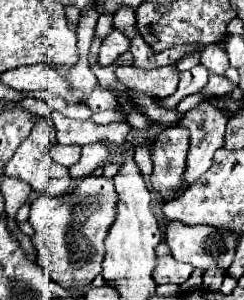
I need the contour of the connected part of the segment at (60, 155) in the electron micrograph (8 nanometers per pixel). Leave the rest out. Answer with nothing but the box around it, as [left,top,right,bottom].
[51,144,81,166]

